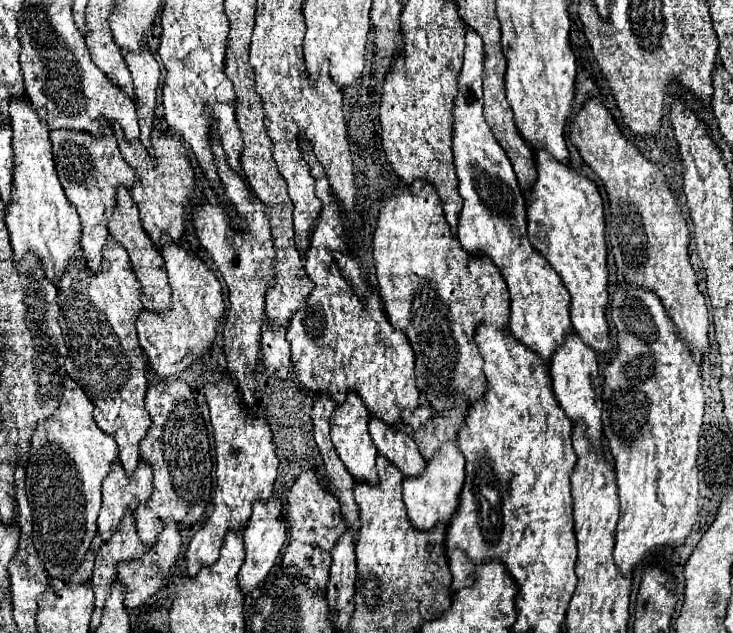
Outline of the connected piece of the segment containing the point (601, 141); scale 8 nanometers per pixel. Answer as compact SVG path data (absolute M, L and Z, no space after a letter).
M594 99L588 101L584 105L584 109L572 121L570 139L576 145L576 149L580 151L582 159L590 165L590 169L604 181L604 187L608 193L608 203L610 203L610 219L612 219L608 237L610 237L610 245L612 245L612 253L614 253L618 271L622 271L624 279L630 285L644 287L646 291L652 291L654 295L660 297L660 301L666 309L666 315L676 323L680 339L684 341L684 345L690 349L690 353L696 359L708 355L708 351L710 351L708 307L706 307L702 293L698 291L696 273L692 271L692 265L688 259L688 227L686 227L686 221L682 217L682 211L680 211L672 191L668 189L668 183L664 181L662 171L654 163L650 163L644 155L640 155L640 151L620 133L618 125L614 123L614 119L606 111L606 107Z

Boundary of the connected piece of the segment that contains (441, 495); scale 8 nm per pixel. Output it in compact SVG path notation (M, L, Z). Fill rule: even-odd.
M446 443L426 465L424 475L406 477L402 481L404 503L408 509L408 519L414 529L430 531L438 523L448 525L452 515L456 515L460 505L460 493L464 487L464 455L458 449L458 443Z

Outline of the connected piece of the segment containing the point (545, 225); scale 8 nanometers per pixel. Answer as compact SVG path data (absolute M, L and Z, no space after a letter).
M536 151L538 179L526 197L528 239L532 247L550 263L570 291L570 319L574 333L596 353L612 351L606 321L608 307L608 269L606 269L606 223L604 203L592 181L578 175L572 167L558 163L546 151Z

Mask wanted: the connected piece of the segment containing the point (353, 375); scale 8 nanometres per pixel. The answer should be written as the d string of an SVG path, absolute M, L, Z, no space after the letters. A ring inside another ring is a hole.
M304 139L302 153L316 179L316 197L322 201L322 213L318 225L314 227L310 249L306 253L308 259L304 263L304 269L316 287L306 299L306 309L292 317L286 333L286 339L292 345L294 373L306 389L328 395L338 405L346 401L350 391L356 391L372 417L382 419L386 425L398 425L406 409L412 411L418 407L420 393L416 389L412 347L406 335L388 323L376 291L368 291L366 303L360 303L360 297L354 295L354 289L342 277L332 257L332 251L346 249L338 201L336 209L330 209L328 177L322 173L323 168L310 143Z

